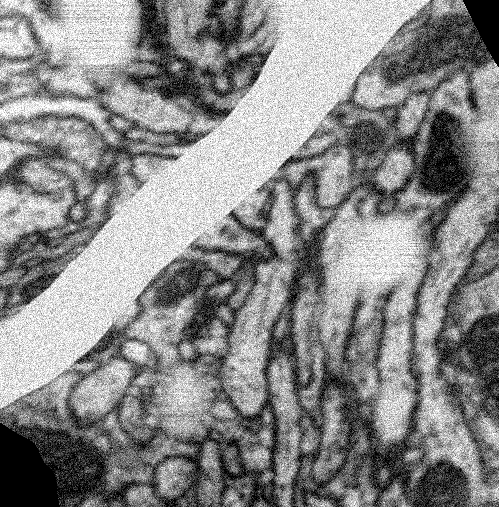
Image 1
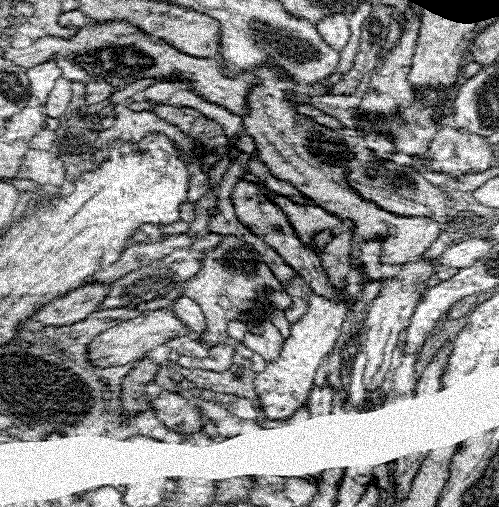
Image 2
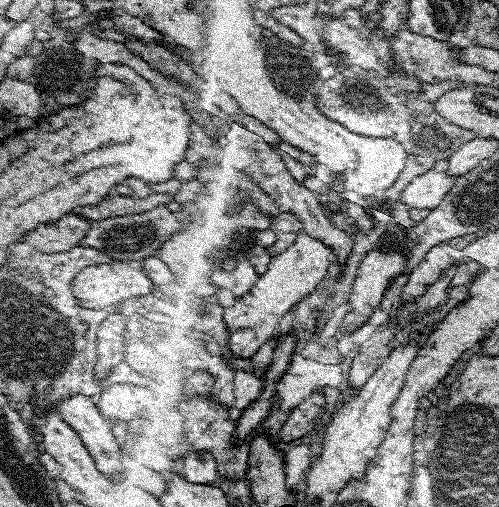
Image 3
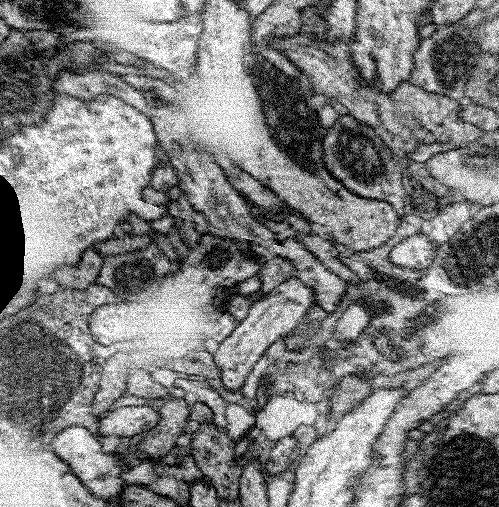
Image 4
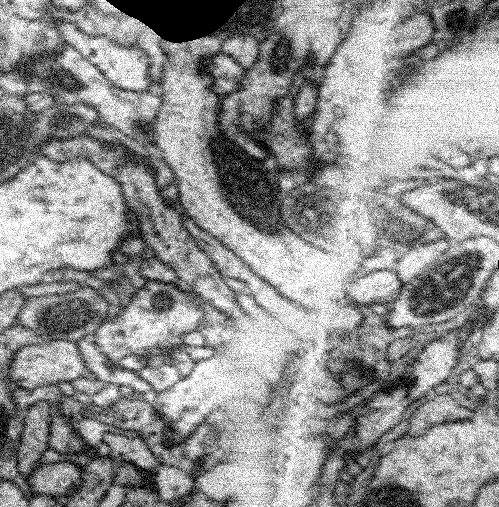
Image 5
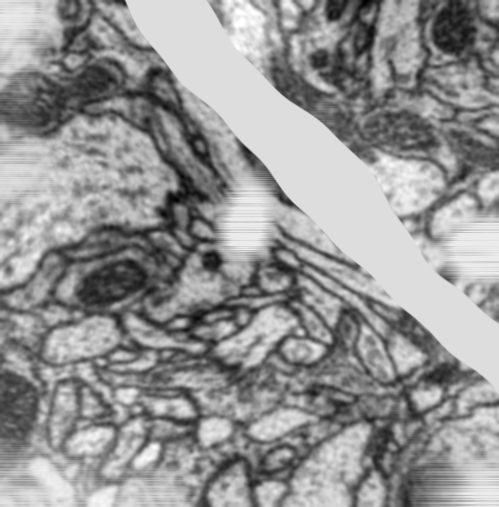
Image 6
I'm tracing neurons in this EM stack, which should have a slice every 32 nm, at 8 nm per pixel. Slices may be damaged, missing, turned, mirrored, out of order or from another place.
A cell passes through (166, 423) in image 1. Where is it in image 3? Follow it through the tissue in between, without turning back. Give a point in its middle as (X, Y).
(142, 357)

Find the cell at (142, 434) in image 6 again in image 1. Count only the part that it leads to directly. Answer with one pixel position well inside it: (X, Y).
(210, 489)

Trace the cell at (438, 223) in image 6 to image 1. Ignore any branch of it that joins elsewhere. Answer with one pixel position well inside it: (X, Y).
(391, 177)

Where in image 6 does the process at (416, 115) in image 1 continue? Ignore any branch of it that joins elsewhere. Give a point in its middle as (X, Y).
(490, 188)

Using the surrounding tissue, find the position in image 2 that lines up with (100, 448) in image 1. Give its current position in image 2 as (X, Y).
(90, 393)

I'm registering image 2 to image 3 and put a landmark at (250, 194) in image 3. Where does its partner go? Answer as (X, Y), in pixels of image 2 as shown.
(260, 249)

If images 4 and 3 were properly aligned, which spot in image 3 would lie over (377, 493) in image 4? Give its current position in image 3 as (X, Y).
(394, 457)

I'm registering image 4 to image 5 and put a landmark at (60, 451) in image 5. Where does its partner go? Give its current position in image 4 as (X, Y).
(137, 395)

